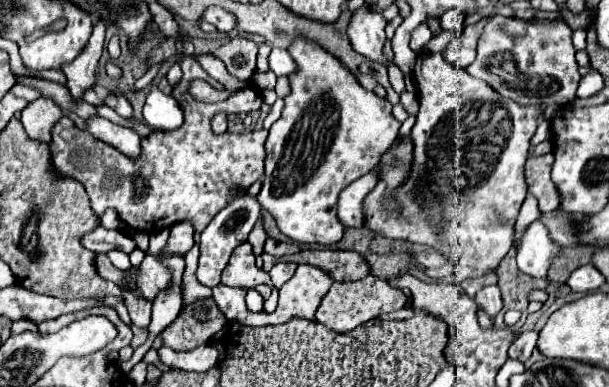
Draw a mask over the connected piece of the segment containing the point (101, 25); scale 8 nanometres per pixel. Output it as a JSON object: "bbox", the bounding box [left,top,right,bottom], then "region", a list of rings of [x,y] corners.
{"bbox":[61,19,105,101],"region":[[[99,19],[93,25],[93,33],[91,33],[91,39],[87,41],[87,47],[79,53],[79,57],[75,57],[75,61],[63,63],[61,67],[61,71],[67,77],[65,87],[69,89],[69,95],[75,101],[81,101],[83,93],[87,89],[93,89],[95,69],[103,51],[103,43],[105,43],[105,21]]]}

